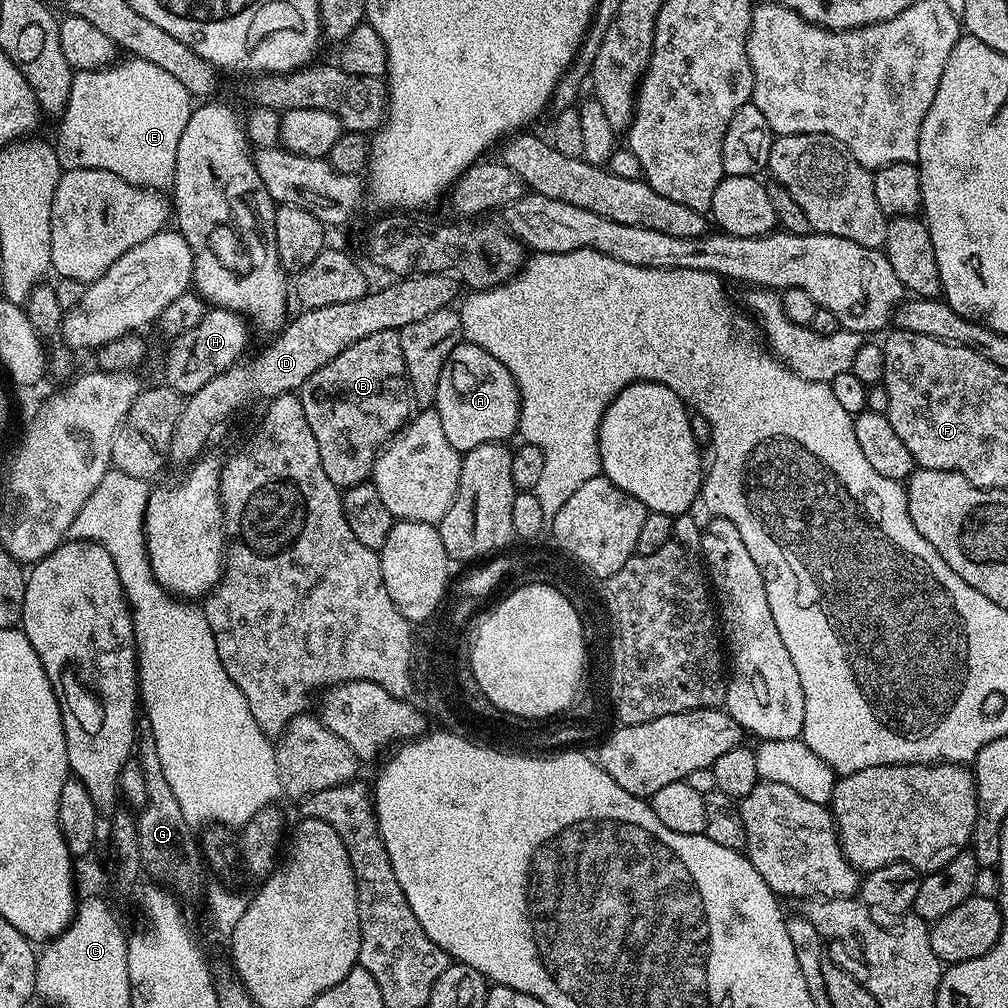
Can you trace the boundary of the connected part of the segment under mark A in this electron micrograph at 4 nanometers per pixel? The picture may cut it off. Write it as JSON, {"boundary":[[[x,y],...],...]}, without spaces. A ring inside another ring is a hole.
{"boundary":[[[461,342],[454,346],[446,366],[442,366],[442,378],[438,378],[438,390],[434,411],[442,418],[442,431],[450,446],[461,454],[474,450],[474,446],[511,441],[520,426],[520,391],[516,379],[482,346]]]}

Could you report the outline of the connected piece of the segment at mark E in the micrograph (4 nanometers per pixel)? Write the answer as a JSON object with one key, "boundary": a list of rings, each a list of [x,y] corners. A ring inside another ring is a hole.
{"boundary":[[[135,58],[113,63],[99,71],[77,71],[70,98],[59,117],[60,133],[54,139],[61,169],[110,170],[139,188],[171,189],[176,173],[178,138],[186,130],[194,107],[186,86],[166,74],[162,66]]]}

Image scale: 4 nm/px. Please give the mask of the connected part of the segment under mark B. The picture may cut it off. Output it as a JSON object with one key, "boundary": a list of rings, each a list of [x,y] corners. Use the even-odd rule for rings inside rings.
{"boundary":[[[378,331],[370,334],[369,338],[352,343],[337,358],[315,371],[298,390],[306,422],[314,434],[314,442],[318,442],[318,458],[322,458],[322,470],[326,470],[326,478],[330,478],[336,488],[343,490],[365,483],[371,477],[372,467],[376,464],[382,445],[407,424],[412,414],[412,399],[406,389],[406,379],[399,333]]]}

